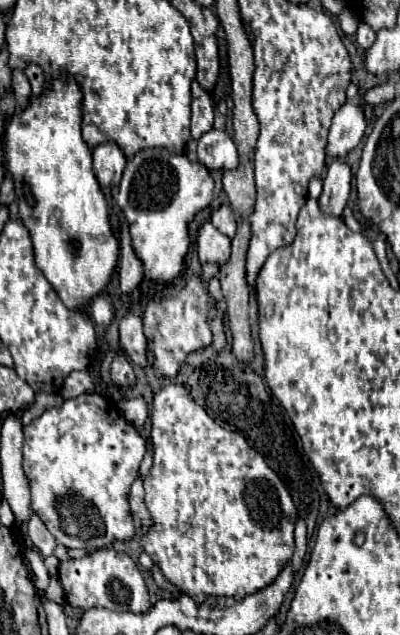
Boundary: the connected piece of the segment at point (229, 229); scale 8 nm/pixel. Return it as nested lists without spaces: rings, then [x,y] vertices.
[[[222,205],[218,211],[214,211],[212,217],[210,217],[210,221],[212,221],[212,225],[218,231],[222,231],[224,235],[228,235],[230,239],[234,237],[234,233],[236,233],[236,217],[234,217],[230,205]]]

